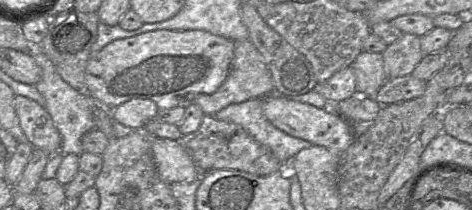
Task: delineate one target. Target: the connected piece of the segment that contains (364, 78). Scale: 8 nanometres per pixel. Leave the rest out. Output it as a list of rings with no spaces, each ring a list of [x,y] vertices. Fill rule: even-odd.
[[[362,51],[350,65],[356,78],[356,92],[374,97],[387,80],[382,53]]]

